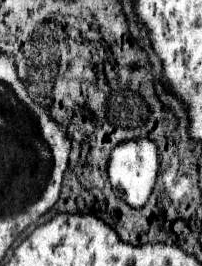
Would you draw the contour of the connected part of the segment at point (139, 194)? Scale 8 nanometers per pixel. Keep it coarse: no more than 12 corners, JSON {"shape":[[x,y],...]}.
{"shape":[[118,143],[108,157],[112,189],[130,207],[148,201],[158,171],[156,145]]}

